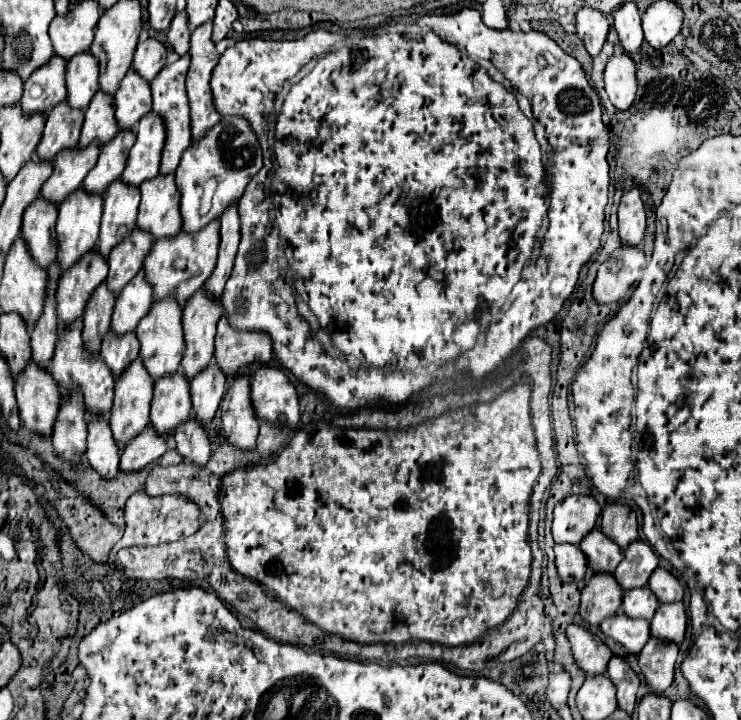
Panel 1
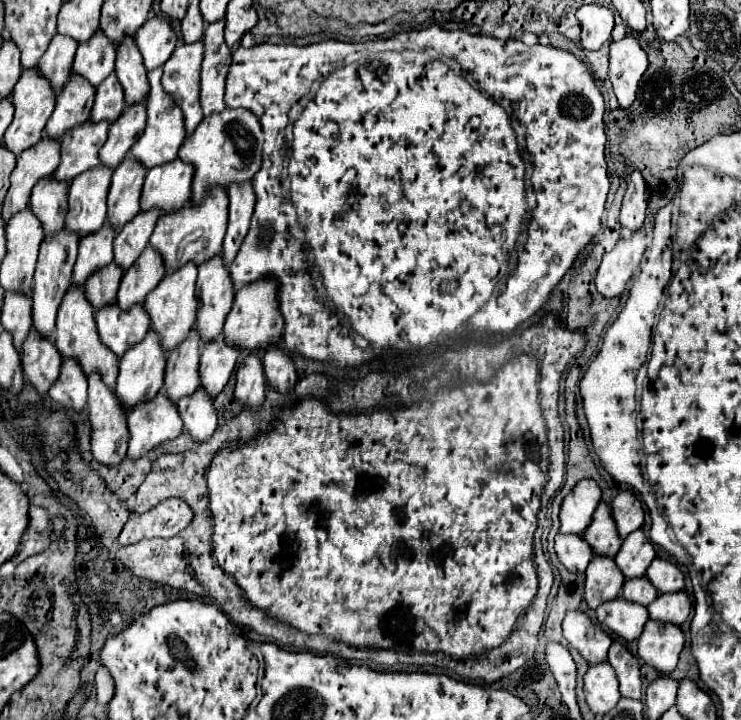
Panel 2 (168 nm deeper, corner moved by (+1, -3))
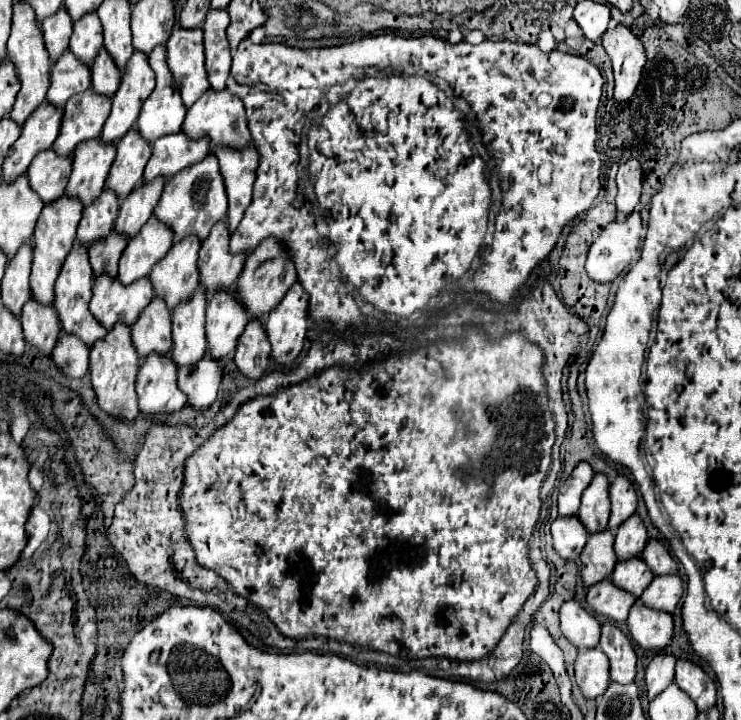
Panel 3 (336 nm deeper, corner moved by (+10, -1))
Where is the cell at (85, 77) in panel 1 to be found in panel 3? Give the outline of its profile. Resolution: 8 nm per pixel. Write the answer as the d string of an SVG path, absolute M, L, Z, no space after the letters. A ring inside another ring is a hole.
M86 13L82 21L74 21L74 33L70 37L70 51L86 65L92 65L100 47L102 47L102 25L98 21L98 15Z

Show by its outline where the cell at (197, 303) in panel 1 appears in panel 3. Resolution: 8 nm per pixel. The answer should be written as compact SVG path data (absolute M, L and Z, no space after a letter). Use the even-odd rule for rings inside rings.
M218 221L206 241L202 241L200 249L200 283L206 287L208 295L214 293L218 285L228 287L238 279L238 273L242 273L242 265L246 259L246 253L232 255L230 249L230 229L226 229L226 221Z

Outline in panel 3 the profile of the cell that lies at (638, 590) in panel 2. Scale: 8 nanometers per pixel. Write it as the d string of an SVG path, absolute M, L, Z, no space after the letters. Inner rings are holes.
M630 557L630 561L618 561L610 579L616 587L640 597L642 591L652 583L654 573L650 573L650 567L642 561L642 557Z

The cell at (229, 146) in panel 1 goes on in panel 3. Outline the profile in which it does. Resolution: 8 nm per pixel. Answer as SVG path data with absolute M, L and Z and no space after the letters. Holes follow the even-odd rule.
M228 89L214 93L214 91L206 91L196 105L192 105L186 113L182 131L194 139L200 139L204 135L212 137L212 145L230 145L230 147L244 147L252 137L250 137L250 129L248 129L248 121L246 121L246 111L242 101L230 93Z

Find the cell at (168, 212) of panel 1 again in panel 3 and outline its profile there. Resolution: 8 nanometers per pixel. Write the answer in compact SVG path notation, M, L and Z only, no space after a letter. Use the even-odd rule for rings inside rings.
M172 133L154 141L154 153L144 169L144 181L154 177L172 177L188 165L202 161L208 145L206 141L186 141L186 133Z

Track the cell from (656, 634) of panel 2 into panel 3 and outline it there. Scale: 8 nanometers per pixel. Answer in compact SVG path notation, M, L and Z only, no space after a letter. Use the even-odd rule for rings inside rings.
M638 599L630 607L630 617L626 619L628 633L644 649L660 651L672 639L672 613L658 613L656 609L646 609Z

